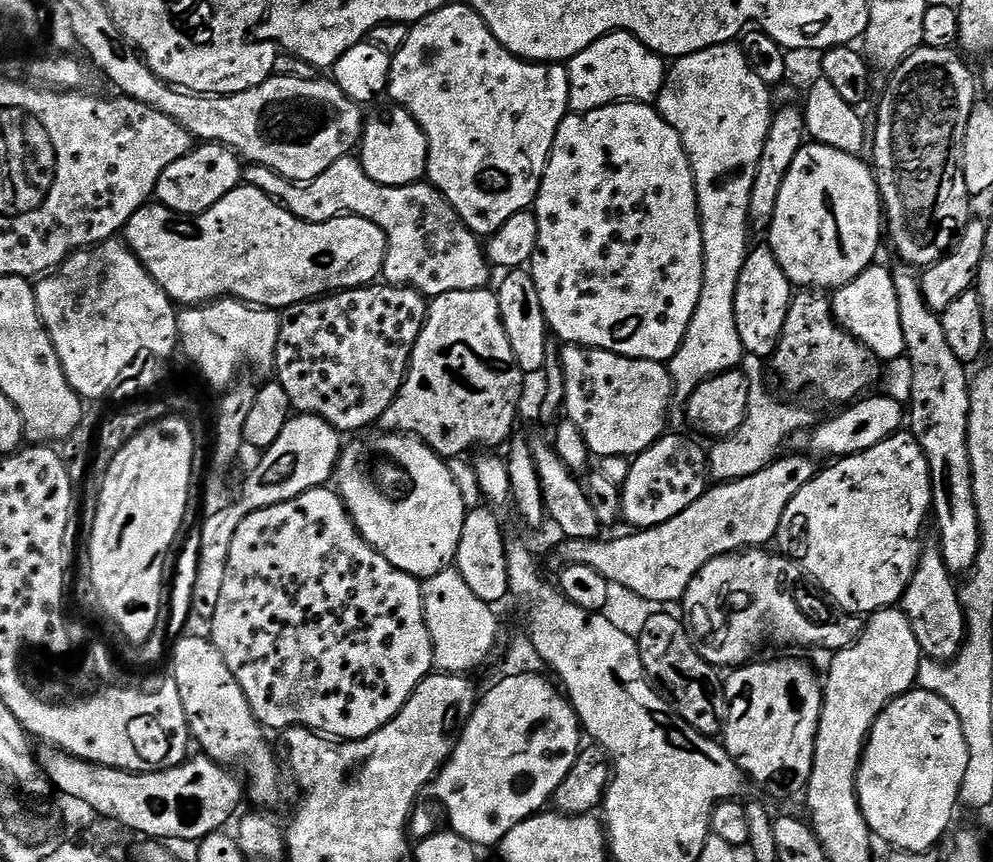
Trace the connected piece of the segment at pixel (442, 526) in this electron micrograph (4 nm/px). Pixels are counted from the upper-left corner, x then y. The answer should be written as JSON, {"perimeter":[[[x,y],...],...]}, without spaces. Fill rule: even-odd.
{"perimeter":[[[379,435],[373,440],[356,440],[353,444],[343,445],[334,473],[340,499],[348,507],[348,513],[365,542],[398,570],[417,578],[445,571],[455,561],[466,515],[464,492],[448,469],[449,461],[416,436]]]}

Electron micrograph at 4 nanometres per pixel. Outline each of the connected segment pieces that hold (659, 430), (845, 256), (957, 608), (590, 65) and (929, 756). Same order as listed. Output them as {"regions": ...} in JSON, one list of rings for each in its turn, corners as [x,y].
{"regions":[[[[568,346],[559,353],[564,367],[564,407],[567,419],[582,430],[593,457],[635,458],[665,435],[668,407],[674,404],[669,365],[658,360],[631,360],[601,348]]],[[[815,142],[805,143],[798,158],[794,158],[794,166],[790,166],[786,182],[782,182],[782,190],[778,194],[772,227],[766,234],[767,247],[771,248],[786,278],[794,286],[804,290],[835,290],[873,267],[875,260],[872,259],[880,248],[882,201],[875,171],[862,161],[860,156],[851,156],[842,150]]],[[[925,547],[920,553],[920,565],[902,601],[902,611],[908,615],[910,626],[914,630],[914,638],[918,638],[918,646],[925,657],[932,662],[952,662],[959,657],[966,643],[966,617],[964,605],[960,603],[958,584],[955,584],[953,573],[949,572],[939,547]]],[[[612,32],[586,46],[586,50],[567,61],[566,67],[570,82],[568,106],[576,114],[611,104],[652,104],[664,88],[666,75],[665,57],[656,55],[629,32]]],[[[913,690],[900,696],[876,720],[868,738],[864,759],[856,775],[856,793],[862,812],[877,837],[896,840],[899,836],[944,836],[958,809],[962,778],[966,774],[966,738],[958,714],[938,694]]]]}

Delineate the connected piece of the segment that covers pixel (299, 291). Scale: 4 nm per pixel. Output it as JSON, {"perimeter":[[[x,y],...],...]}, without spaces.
{"perimeter":[[[241,186],[235,188],[222,202],[210,206],[201,216],[177,216],[169,208],[163,208],[159,202],[149,203],[147,206],[139,208],[130,218],[130,222],[124,227],[123,239],[129,248],[135,252],[136,257],[142,262],[142,266],[158,282],[158,286],[163,292],[180,306],[203,306],[211,304],[213,300],[231,298],[242,300],[245,304],[253,305],[257,308],[269,310],[283,310],[292,308],[296,304],[305,304],[308,300],[314,300],[321,296],[343,292],[350,288],[366,288],[381,279],[384,271],[384,263],[388,254],[388,239],[386,234],[378,226],[367,222],[329,222],[327,224],[305,224],[294,214],[290,214],[283,206],[271,200],[265,192],[257,188]]]}

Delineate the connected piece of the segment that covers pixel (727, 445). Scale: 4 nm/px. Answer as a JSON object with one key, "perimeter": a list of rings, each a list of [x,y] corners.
{"perimeter":[[[758,382],[751,385],[748,413],[741,428],[728,439],[713,443],[713,448],[710,448],[710,472],[717,481],[741,480],[750,474],[758,474],[781,455],[780,447],[799,428],[804,428],[811,422],[812,416],[808,413],[811,411],[799,407],[787,408],[783,404],[785,401],[780,400],[775,400]]]}

